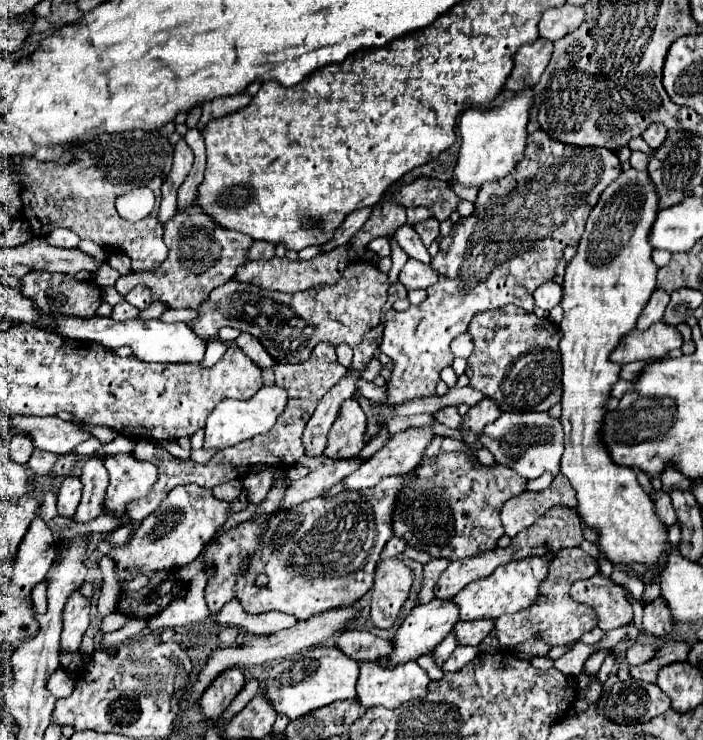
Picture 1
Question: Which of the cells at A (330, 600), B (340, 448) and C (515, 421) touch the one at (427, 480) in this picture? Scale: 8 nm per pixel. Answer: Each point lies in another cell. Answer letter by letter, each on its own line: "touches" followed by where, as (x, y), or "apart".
A: touches (398, 498)
B: apart
C: touches (514, 470)

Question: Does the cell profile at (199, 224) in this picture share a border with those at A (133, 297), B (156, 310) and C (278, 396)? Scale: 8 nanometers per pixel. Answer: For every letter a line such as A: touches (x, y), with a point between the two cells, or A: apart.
A: touches (141, 285)
B: touches (162, 301)
C: apart

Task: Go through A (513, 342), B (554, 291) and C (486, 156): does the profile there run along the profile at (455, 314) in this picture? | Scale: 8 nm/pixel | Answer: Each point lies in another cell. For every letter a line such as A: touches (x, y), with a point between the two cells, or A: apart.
A: touches (495, 308)
B: touches (537, 287)
C: touches (512, 169)

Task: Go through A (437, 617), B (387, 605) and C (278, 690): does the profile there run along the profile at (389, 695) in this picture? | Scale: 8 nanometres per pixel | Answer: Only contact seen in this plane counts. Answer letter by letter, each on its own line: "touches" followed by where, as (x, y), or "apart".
A: touches (395, 665)
B: apart
C: touches (357, 680)

